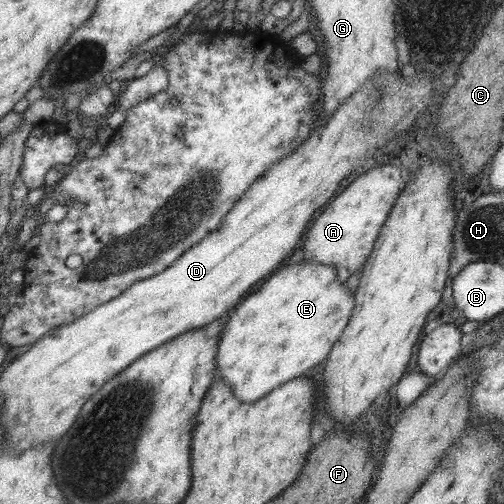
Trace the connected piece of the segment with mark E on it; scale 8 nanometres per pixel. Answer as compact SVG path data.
M300 261L293 266L285 266L279 272L271 274L263 286L249 294L243 301L240 301L230 314L229 319L223 325L221 340L217 343L216 376L218 380L227 382L231 394L239 402L255 402L269 394L273 388L277 388L284 382L297 376L302 376L307 368L320 365L327 358L329 348L341 335L351 309L354 307L354 292L343 286L337 278L335 268L329 264L311 263Z

